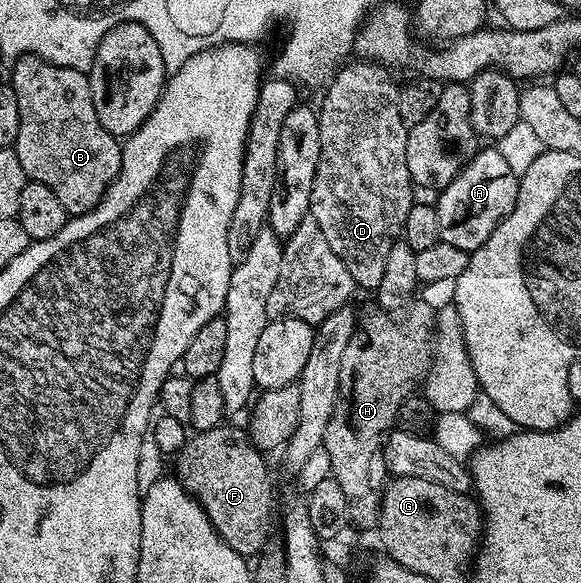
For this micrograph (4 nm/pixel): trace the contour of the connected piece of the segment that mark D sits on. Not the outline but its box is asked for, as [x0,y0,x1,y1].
[309,59,413,291]

